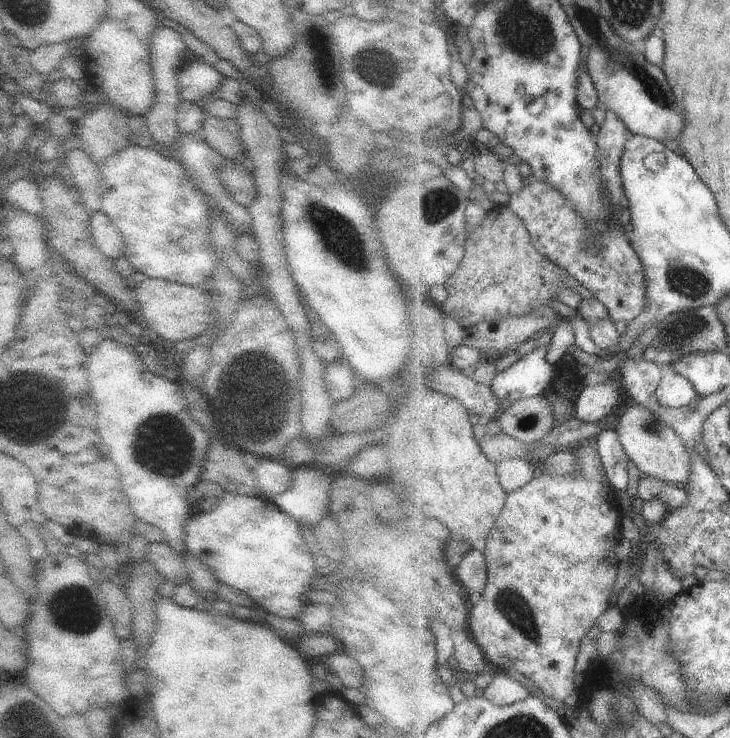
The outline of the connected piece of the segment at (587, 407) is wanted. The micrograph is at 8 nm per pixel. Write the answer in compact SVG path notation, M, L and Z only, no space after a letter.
M611 377L605 383L584 387L575 406L575 415L587 423L604 420L608 414L614 413L620 392L618 380Z

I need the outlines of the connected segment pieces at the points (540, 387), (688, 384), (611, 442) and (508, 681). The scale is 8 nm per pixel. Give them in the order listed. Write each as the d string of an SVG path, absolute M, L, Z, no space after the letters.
M550 345L532 351L495 377L491 387L498 401L522 403L533 396L544 395L553 386L557 365L548 360Z
M672 369L664 375L657 391L657 399L665 407L676 407L677 409L692 405L698 396L703 398L694 383Z
M604 429L599 437L599 451L603 456L604 464L610 478L610 483L625 487L630 482L629 454L621 441L619 432L616 429Z
M508 674L496 675L485 689L484 696L497 705L511 705L524 700L533 692L521 680Z

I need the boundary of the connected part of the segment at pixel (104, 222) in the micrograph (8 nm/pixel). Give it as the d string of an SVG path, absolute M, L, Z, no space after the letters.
M102 210L91 214L90 226L94 244L106 255L118 260L125 256L126 243L120 229Z

